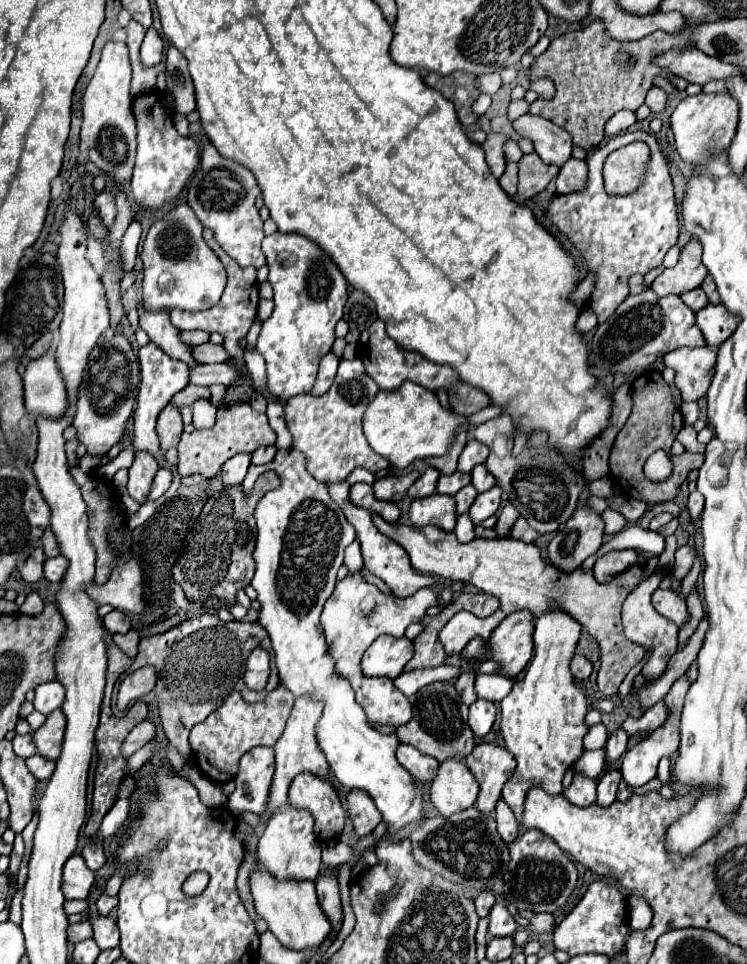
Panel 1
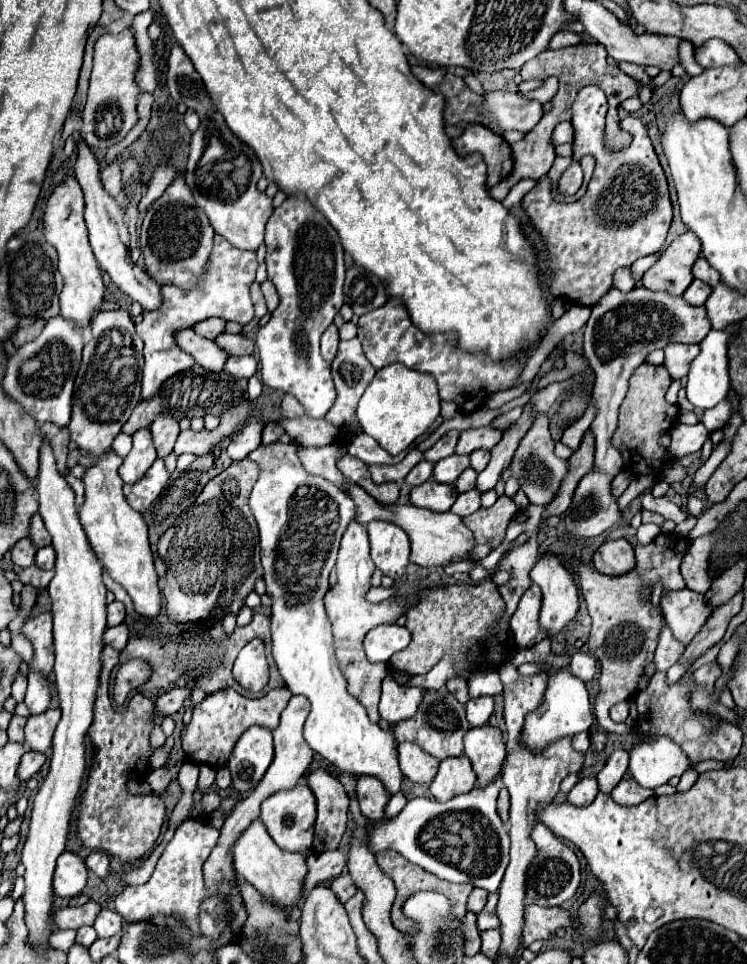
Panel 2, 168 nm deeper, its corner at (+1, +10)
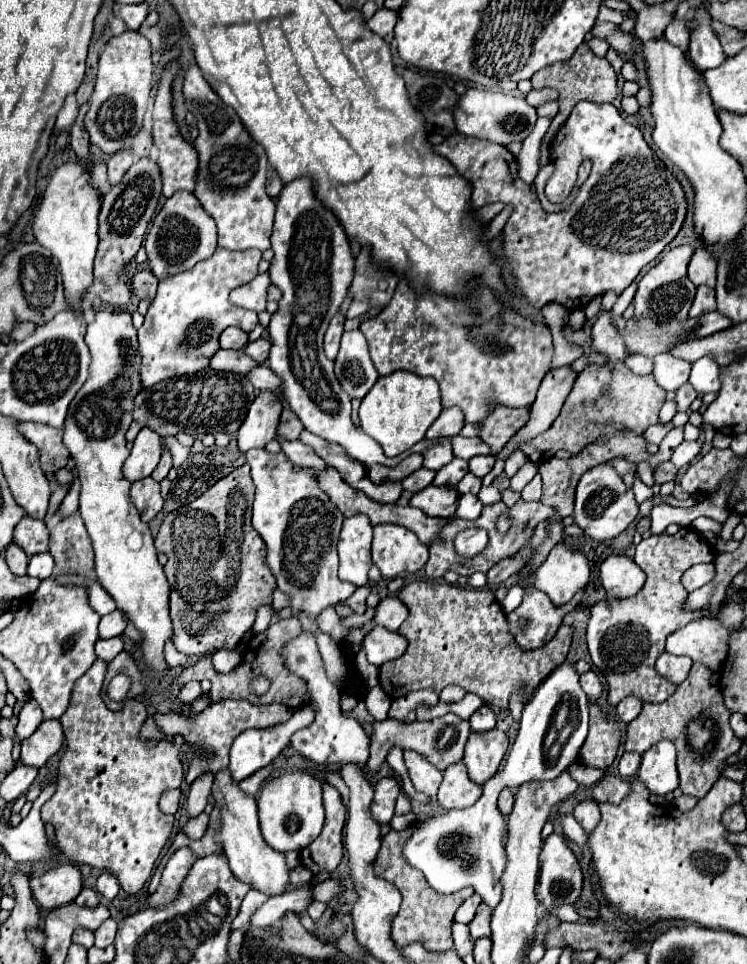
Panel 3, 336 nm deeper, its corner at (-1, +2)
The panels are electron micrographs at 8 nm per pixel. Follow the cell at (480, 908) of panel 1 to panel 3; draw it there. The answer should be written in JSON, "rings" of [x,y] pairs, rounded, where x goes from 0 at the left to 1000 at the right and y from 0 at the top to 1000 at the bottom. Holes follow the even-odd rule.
{"rings":[[[639,926],[636,928],[631,928],[625,935],[620,935],[620,939],[612,943],[612,947],[609,947],[609,955],[612,957],[628,957],[633,951],[636,951],[636,945],[639,945],[639,939],[644,937],[644,930],[639,930]]]}

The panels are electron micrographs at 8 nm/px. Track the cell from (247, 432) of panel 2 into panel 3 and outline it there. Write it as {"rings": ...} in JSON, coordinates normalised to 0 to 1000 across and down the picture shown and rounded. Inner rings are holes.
{"rings":[[[349,406],[317,449],[320,466],[333,468],[339,464],[355,464],[363,455],[368,455],[376,424],[379,418],[365,406]]]}

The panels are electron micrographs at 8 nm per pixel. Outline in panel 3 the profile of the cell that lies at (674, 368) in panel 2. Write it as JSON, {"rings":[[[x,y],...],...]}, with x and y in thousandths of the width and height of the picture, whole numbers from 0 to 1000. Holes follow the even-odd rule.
{"rings":[[[882,366],[874,370],[874,391],[890,406],[909,404],[922,393],[922,385],[925,379],[920,374],[904,372],[898,366]]]}

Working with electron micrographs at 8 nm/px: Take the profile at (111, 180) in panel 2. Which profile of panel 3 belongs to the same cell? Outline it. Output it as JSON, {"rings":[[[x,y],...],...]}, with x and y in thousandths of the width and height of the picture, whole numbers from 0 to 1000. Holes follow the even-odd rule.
{"rings":[[[162,155],[157,159],[151,159],[143,167],[143,184],[149,192],[157,192],[157,188],[162,188],[162,184],[167,182],[167,177],[175,173],[178,169],[178,159],[175,155]]]}

